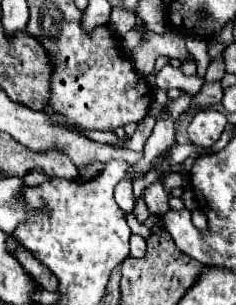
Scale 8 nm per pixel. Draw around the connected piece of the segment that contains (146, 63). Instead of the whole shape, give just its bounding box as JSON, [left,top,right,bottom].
[130,30,190,78]

